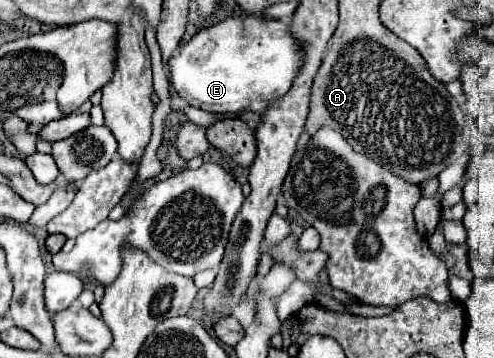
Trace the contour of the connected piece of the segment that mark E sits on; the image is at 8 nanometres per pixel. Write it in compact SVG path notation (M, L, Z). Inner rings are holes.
M229 17L201 29L169 61L171 85L189 105L213 113L237 113L253 101L277 101L293 85L303 67L303 45L283 21Z

